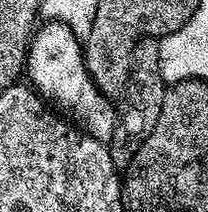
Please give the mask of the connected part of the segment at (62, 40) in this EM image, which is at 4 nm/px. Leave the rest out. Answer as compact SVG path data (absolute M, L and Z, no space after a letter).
M46 22L43 25L43 28L41 25L35 31L26 54L24 72L27 77L30 75L29 83L43 101L49 102L55 109L63 108L58 110L65 113L83 132L109 145L114 128L116 132L116 108L114 112L110 105L113 104L111 97L105 96L88 74L80 37L66 24Z

